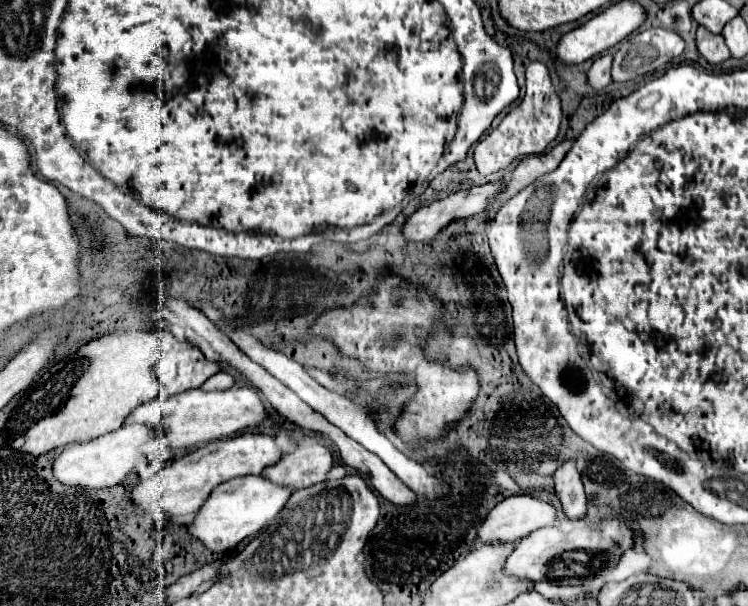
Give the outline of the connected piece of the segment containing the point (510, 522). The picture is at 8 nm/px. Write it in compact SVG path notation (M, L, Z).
M513 495L495 505L477 535L483 541L519 541L531 531L555 523L557 507L551 501L531 495Z

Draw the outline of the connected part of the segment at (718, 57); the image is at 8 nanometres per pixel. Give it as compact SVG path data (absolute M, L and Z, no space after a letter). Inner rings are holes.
M705 27L697 29L697 49L713 65L731 59L729 49L725 47L725 39L721 35L709 33Z

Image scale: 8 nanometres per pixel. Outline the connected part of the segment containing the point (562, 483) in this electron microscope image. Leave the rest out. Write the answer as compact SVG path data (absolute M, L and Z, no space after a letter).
M565 459L555 471L555 493L561 501L561 509L569 519L581 519L587 513L587 497L583 493L581 475L575 459Z

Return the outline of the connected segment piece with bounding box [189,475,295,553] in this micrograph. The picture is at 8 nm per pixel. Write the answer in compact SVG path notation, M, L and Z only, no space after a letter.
M263 475L235 477L213 489L213 495L209 495L205 507L201 507L197 519L191 523L189 529L205 547L209 547L215 553L223 553L235 547L239 541L263 531L287 505L293 493L295 493L293 487L277 485L265 479Z

